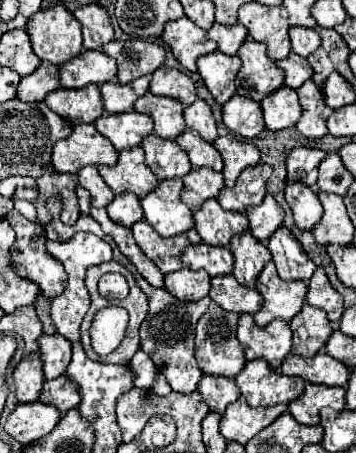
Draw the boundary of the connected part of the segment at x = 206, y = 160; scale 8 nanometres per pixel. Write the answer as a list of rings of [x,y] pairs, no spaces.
[[[187,129],[175,141],[189,155],[193,169],[201,169],[201,167],[209,167],[209,169],[215,169],[215,171],[223,169],[223,159],[219,155],[219,151],[211,143],[201,139],[201,135],[197,131]]]

